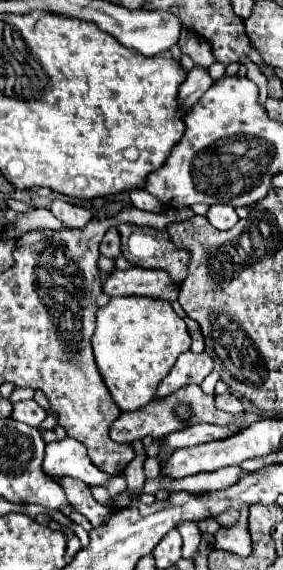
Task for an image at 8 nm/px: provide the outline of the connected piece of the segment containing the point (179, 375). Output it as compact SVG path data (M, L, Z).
M186 350L186 352L182 352L182 356L178 356L178 362L170 370L170 374L162 380L162 384L158 386L156 396L164 398L186 384L202 384L202 380L210 372L212 372L212 360L206 352L194 354L192 350Z

